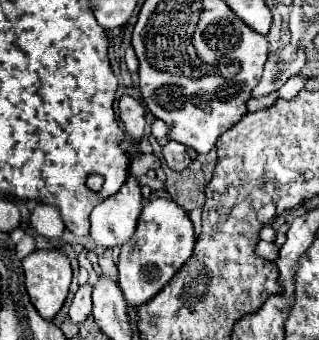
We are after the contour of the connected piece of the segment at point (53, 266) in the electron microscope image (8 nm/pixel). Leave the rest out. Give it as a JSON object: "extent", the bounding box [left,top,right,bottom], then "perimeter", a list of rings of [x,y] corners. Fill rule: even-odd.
{"extent":[22,250,70,320],"perimeter":[[[36,250],[22,260],[26,290],[34,308],[46,320],[52,320],[70,290],[70,260],[60,250]]]}

